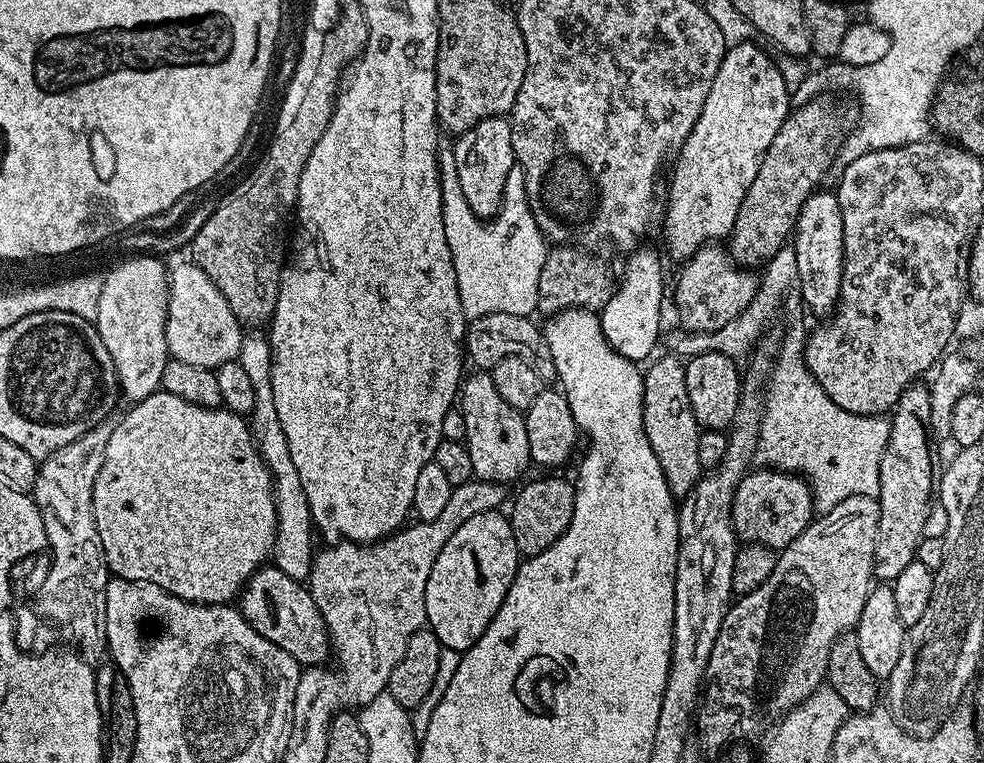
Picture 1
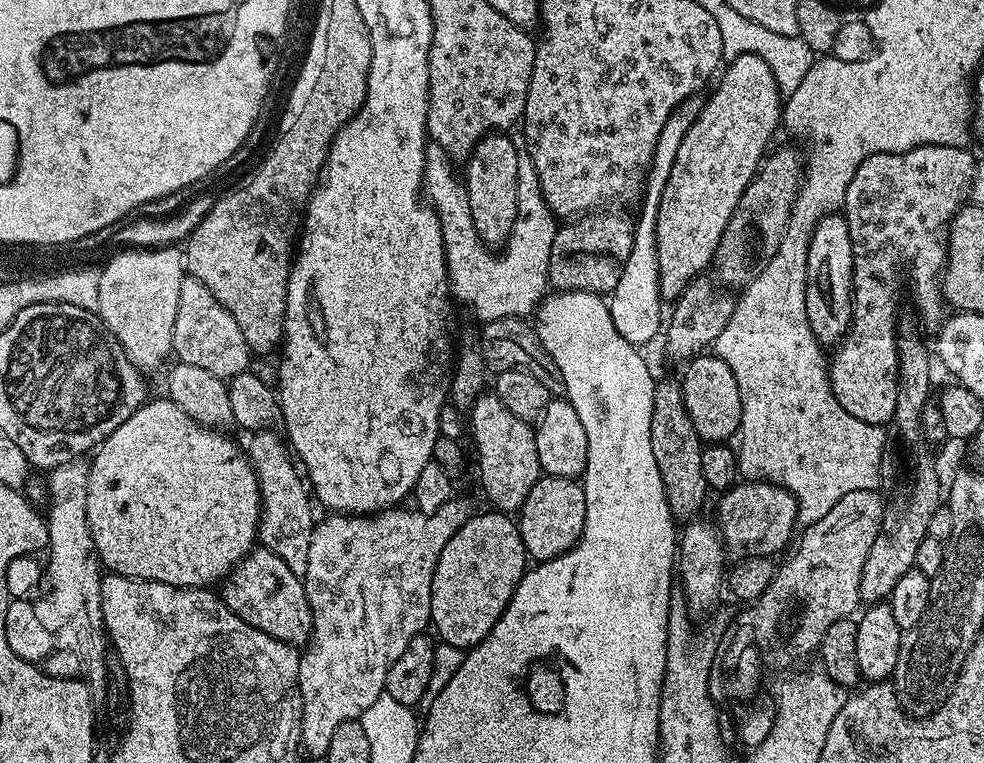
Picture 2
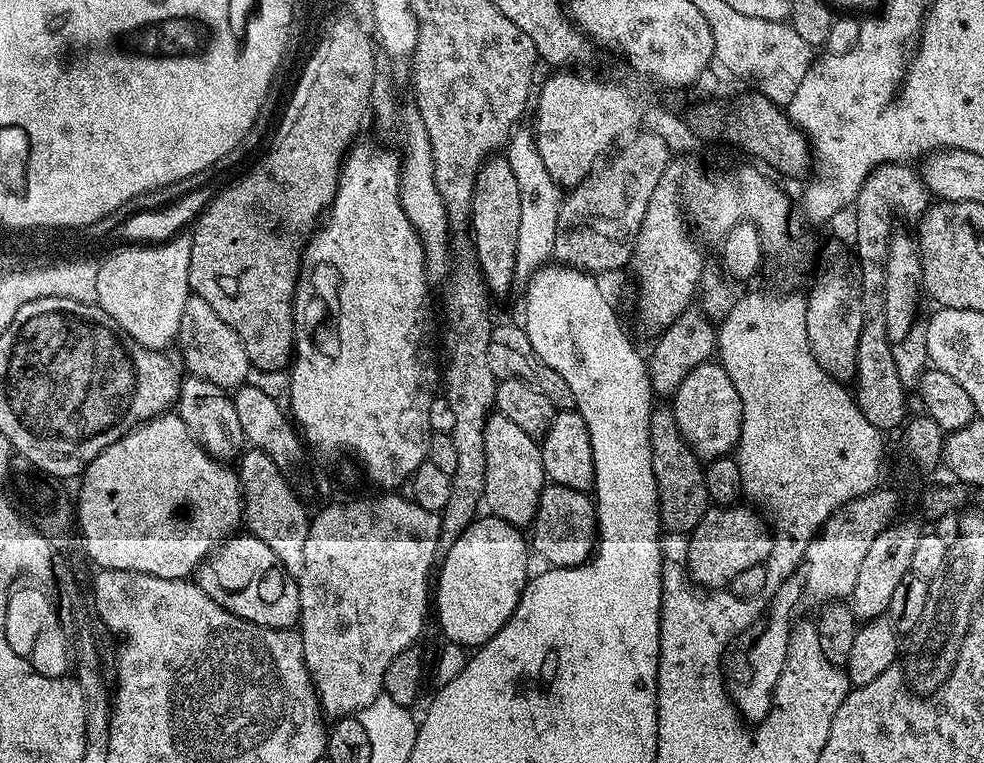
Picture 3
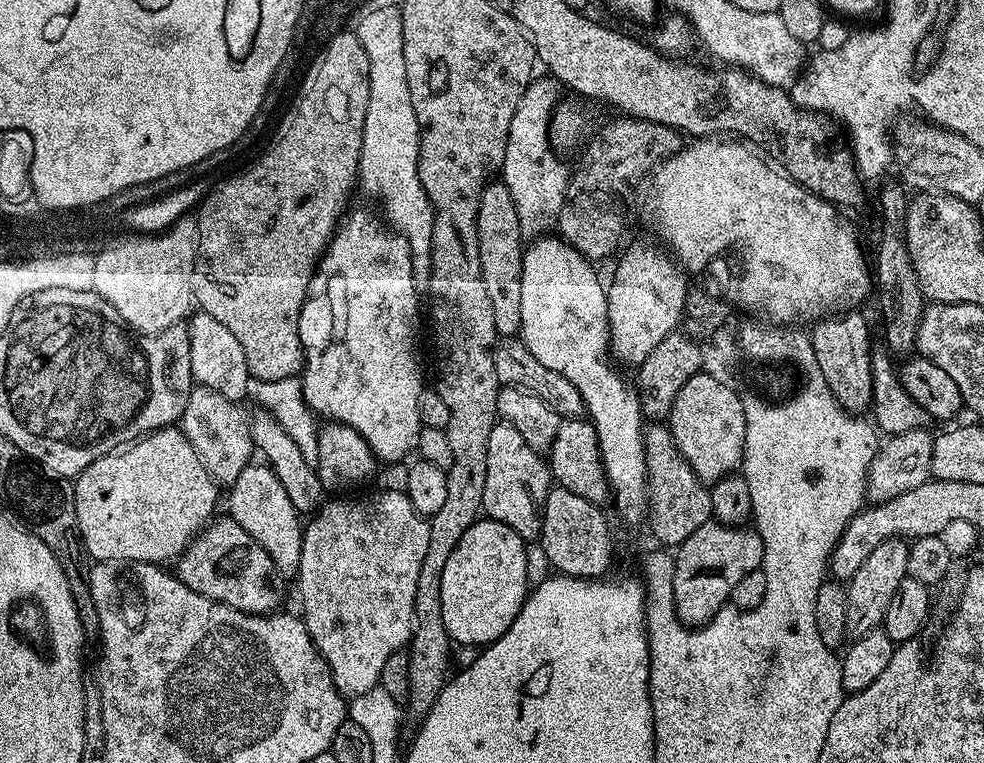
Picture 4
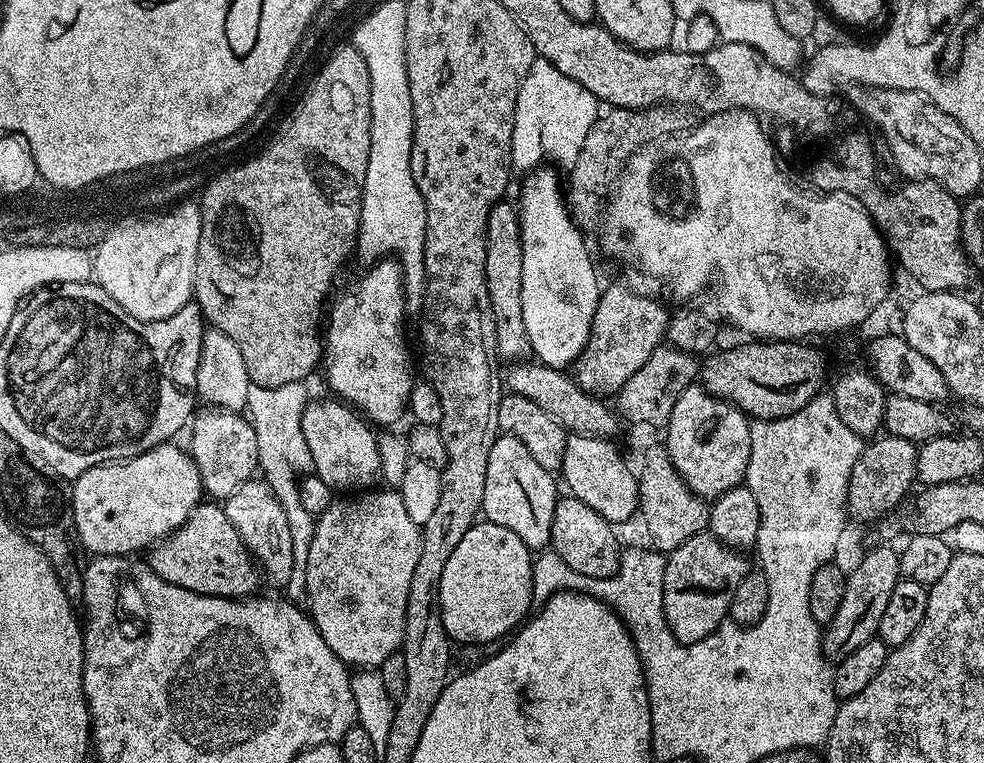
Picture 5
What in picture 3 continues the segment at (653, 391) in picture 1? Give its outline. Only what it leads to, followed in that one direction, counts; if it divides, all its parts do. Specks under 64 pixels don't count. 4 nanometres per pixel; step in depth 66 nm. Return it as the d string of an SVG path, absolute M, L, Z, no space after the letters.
M653 407L650 418L650 454L658 486L660 523L663 531L691 534L698 526L698 522L702 522L702 518L708 513L710 501L704 481L702 461L682 438L671 407Z

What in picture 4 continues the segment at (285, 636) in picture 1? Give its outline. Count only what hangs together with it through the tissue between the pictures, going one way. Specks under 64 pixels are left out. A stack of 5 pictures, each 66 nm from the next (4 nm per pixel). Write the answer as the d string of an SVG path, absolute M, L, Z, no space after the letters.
M227 514L213 519L188 545L175 561L174 575L190 586L194 594L202 594L251 616L275 613L284 600L286 580L278 566L274 566L274 558L270 558L270 554L266 554L266 550L262 550L262 546L258 546L258 542L254 542L254 538L250 538L250 534L246 534L246 530Z

